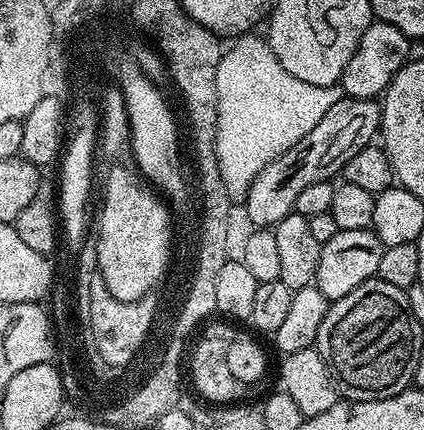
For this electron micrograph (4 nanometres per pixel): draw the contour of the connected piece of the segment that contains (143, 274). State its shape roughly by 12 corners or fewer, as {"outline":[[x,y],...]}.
{"outline":[[107,172],[96,269],[136,302],[164,275],[168,214]]}

